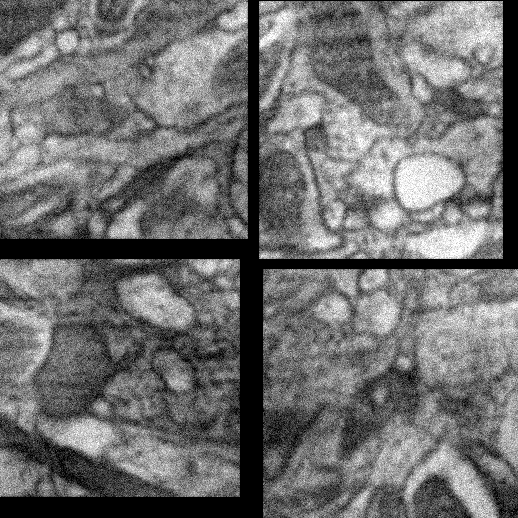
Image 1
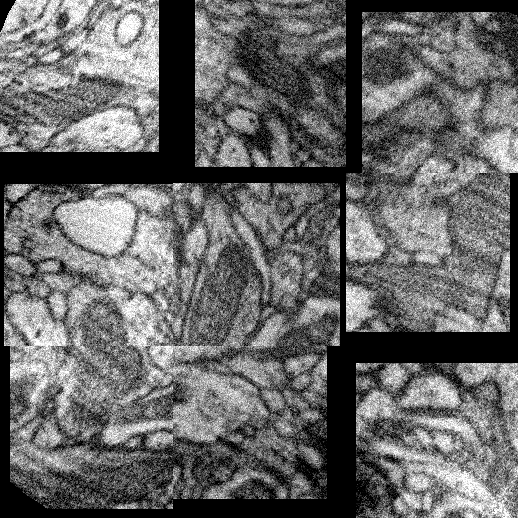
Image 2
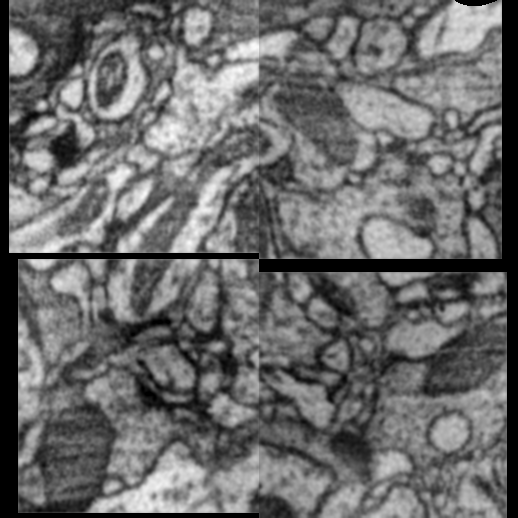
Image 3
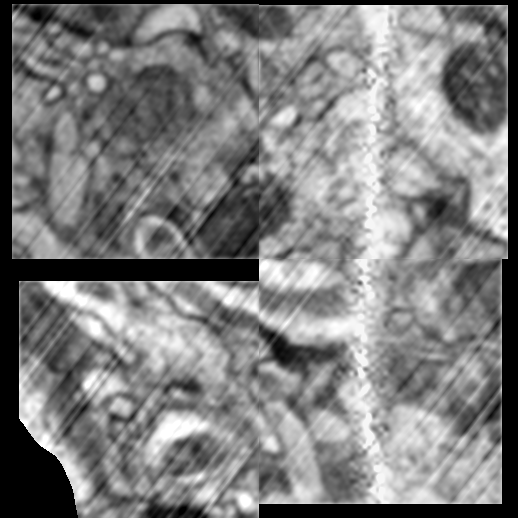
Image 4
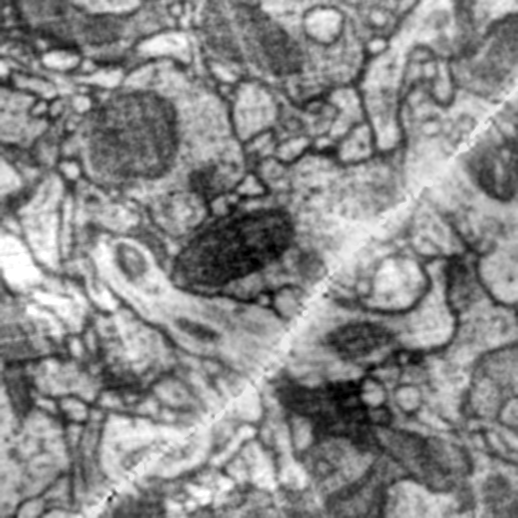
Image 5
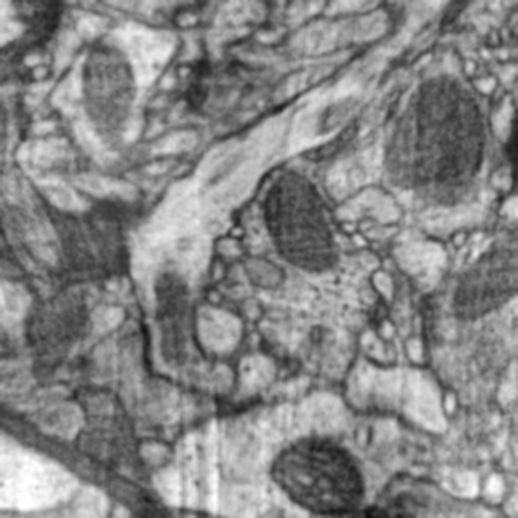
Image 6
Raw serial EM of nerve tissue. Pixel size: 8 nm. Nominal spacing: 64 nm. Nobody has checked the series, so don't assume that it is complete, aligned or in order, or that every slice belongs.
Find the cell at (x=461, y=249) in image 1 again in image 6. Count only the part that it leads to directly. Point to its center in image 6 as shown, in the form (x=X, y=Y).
(x=423, y=260)

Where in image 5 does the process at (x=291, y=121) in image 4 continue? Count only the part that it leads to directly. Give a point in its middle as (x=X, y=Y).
(x=291, y=149)

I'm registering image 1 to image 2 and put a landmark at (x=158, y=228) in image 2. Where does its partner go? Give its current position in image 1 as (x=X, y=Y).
(x=377, y=199)

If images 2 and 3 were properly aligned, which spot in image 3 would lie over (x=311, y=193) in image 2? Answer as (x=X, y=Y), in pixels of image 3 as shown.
(x=249, y=387)

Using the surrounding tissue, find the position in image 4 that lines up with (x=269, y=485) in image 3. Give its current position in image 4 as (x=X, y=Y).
(x=436, y=94)

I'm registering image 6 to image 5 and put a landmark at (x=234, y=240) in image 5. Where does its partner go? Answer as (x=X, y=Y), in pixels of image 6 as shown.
(x=304, y=222)

